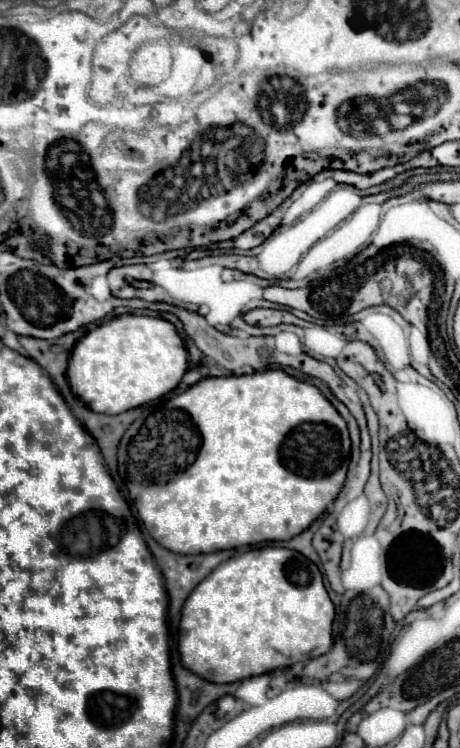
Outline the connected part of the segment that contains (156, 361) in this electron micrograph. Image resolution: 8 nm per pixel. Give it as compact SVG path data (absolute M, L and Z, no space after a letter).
M118 316L76 342L68 360L68 384L92 412L120 414L156 400L178 386L188 370L188 352L176 328L150 316Z

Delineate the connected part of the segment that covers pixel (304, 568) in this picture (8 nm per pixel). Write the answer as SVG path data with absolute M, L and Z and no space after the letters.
M256 548L222 562L192 590L180 614L178 652L182 666L216 684L288 668L300 656L308 654L308 658L318 658L332 646L334 604L328 598L322 574L312 560L308 572L308 558L288 548Z

